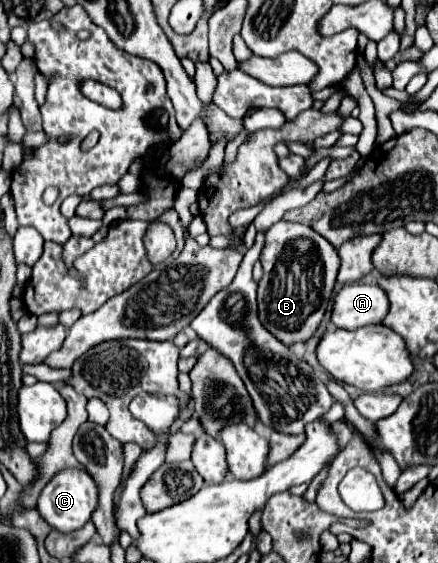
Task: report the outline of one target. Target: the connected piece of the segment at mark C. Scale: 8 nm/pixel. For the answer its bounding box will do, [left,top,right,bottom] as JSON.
[36,469,98,533]

